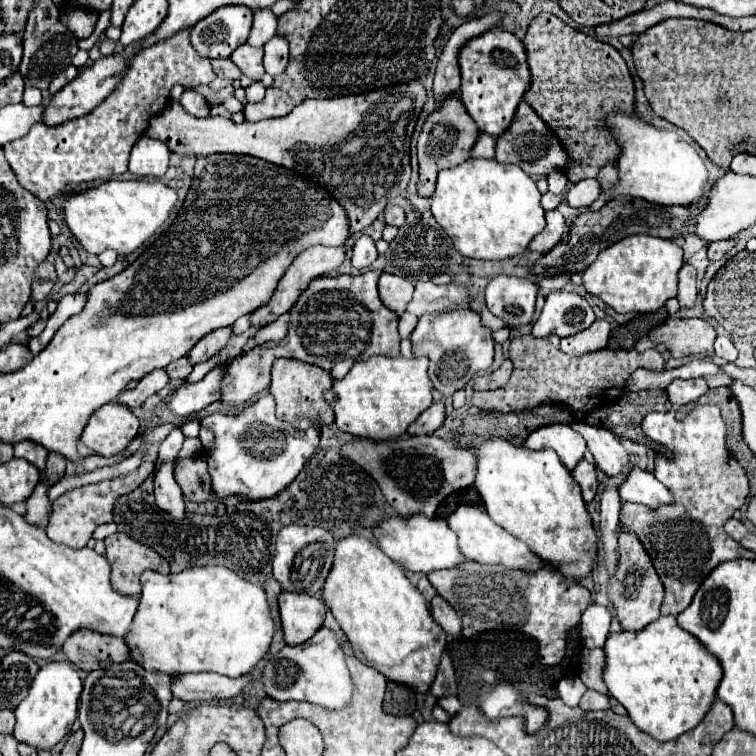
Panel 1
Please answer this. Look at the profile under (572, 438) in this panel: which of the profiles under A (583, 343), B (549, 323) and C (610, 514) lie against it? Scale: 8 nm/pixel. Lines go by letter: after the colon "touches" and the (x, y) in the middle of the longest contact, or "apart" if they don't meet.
A: apart
B: apart
C: apart

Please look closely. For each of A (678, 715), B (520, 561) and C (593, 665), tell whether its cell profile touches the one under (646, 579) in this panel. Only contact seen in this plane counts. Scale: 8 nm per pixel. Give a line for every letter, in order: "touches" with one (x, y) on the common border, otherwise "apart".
A: touches (643, 627)
B: apart
C: apart

